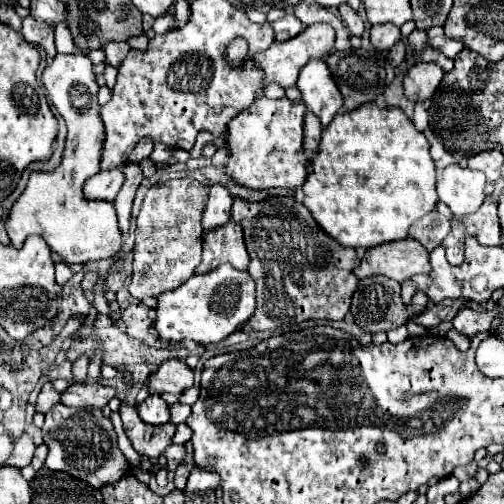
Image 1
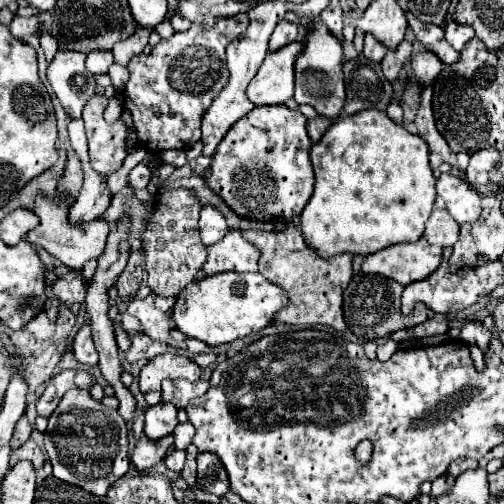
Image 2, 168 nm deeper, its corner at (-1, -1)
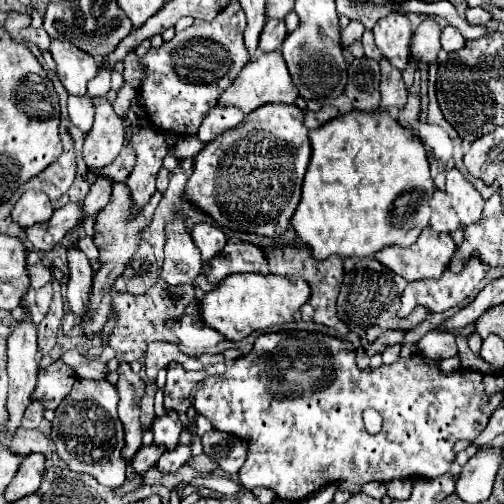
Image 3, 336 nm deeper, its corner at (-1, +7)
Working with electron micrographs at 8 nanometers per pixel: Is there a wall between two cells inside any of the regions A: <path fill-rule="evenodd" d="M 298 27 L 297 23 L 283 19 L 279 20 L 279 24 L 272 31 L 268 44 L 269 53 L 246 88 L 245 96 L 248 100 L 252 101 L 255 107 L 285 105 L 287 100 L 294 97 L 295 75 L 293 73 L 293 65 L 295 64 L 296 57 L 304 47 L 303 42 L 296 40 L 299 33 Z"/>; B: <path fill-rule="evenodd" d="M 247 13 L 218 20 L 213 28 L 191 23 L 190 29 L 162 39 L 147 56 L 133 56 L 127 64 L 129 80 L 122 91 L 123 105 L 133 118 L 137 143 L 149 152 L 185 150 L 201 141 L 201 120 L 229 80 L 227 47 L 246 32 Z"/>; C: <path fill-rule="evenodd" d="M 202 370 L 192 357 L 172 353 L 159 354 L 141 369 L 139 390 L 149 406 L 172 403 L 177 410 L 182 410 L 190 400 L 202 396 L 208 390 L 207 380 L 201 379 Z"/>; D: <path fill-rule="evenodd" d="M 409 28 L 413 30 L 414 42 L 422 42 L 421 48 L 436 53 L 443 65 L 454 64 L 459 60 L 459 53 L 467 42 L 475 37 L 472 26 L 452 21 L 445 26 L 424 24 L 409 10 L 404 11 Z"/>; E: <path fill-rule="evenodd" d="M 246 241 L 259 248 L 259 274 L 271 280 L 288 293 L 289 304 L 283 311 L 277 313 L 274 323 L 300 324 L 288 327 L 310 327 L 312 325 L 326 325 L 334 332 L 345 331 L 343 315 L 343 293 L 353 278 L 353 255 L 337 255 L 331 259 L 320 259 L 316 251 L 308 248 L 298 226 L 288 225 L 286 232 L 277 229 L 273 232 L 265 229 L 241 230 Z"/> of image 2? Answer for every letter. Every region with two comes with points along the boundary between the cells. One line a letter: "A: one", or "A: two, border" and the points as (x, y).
A: two, border (297, 41), (292, 41), (278, 49), (269, 51)
B: one
C: two, border (200, 379), (196, 381), (185, 378), (164, 379), (160, 383), (161, 402)
D: two, border (443, 26), (444, 38), (458, 53)
E: one

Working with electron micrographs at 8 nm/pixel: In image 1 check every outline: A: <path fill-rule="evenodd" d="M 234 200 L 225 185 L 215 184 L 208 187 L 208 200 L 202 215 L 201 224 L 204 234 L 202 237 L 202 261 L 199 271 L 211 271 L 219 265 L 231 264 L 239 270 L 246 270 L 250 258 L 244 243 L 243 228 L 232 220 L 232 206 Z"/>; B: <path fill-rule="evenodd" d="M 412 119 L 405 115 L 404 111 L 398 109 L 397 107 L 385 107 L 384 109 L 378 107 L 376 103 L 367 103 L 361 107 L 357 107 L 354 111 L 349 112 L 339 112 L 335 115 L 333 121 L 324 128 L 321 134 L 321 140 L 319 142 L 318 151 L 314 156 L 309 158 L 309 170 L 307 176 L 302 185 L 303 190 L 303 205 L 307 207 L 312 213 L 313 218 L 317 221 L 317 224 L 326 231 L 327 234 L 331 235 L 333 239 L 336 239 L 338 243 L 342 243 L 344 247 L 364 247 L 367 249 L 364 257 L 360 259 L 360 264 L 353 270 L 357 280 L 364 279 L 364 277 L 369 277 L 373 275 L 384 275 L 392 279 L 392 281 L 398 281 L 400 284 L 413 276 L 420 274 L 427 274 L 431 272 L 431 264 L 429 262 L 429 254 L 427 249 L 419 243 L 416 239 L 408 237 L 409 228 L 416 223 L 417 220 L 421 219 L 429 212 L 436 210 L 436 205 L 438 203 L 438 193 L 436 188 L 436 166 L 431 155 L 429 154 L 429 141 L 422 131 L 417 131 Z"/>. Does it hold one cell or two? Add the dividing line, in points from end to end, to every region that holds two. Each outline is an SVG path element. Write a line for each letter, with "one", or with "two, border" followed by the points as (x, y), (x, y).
A: two, border (231, 220), (217, 226), (204, 231)
B: two, border (407, 237), (381, 242), (367, 249)

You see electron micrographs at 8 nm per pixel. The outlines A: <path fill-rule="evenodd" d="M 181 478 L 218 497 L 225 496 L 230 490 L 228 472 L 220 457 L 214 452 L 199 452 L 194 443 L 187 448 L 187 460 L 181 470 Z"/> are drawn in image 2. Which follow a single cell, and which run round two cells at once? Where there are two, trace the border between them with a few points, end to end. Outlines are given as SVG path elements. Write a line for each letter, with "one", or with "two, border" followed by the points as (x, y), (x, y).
A: two, border (199, 452), (196, 455), (196, 483)

